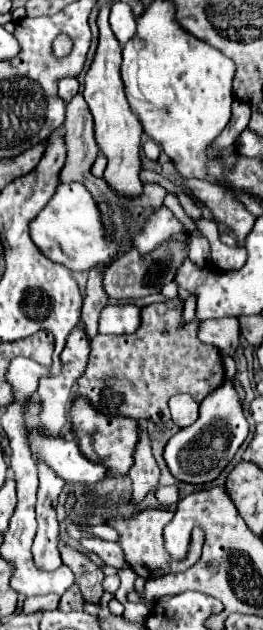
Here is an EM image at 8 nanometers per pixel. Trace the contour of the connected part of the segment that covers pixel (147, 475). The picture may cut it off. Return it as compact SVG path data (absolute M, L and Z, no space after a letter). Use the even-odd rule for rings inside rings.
M140 420L140 440L134 452L134 466L130 468L128 476L134 482L134 492L132 492L132 504L140 504L144 500L144 496L148 492L152 492L158 484L158 464L152 458L152 450L150 450L150 440L148 440L148 432L144 428L144 420Z

